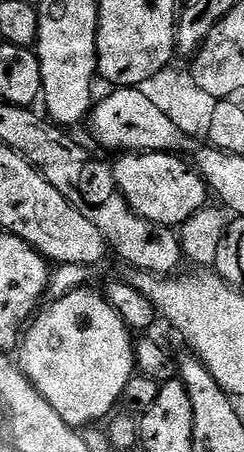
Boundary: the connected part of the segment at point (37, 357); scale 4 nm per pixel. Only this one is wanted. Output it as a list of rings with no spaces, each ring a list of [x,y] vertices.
[[[77,288],[59,297],[50,308],[42,307],[32,323],[24,329],[19,345],[19,367],[35,390],[39,390],[39,394],[51,402],[51,410],[55,410],[63,422],[80,430],[86,425],[104,421],[121,404],[127,382],[135,374],[134,345],[134,333],[104,295],[100,291],[92,292],[89,288]]]

